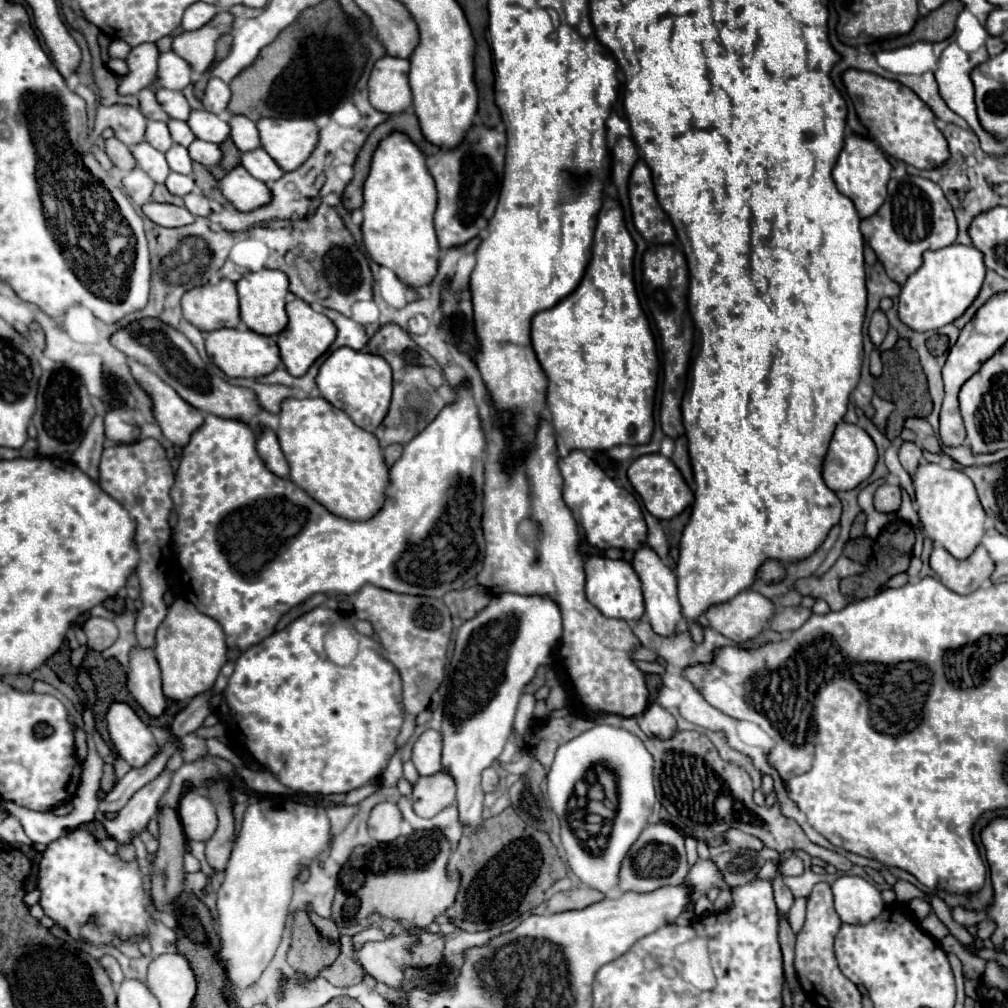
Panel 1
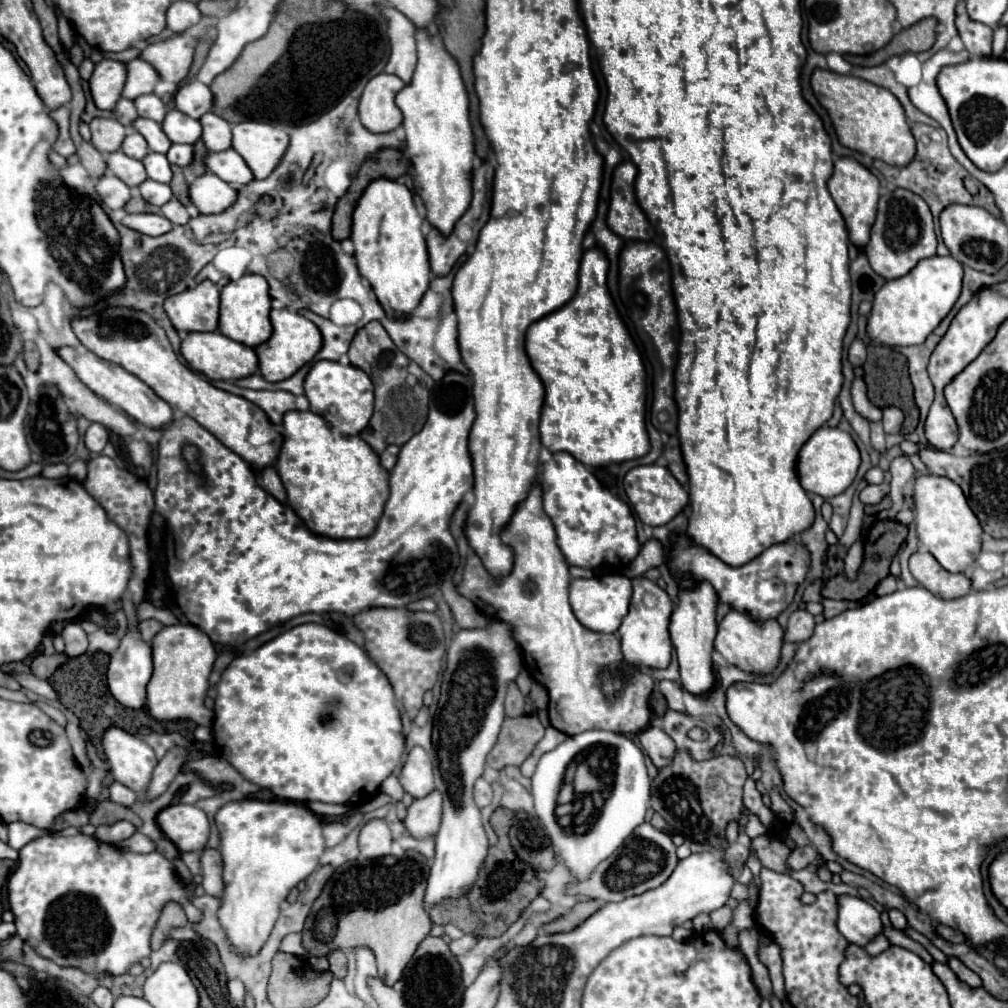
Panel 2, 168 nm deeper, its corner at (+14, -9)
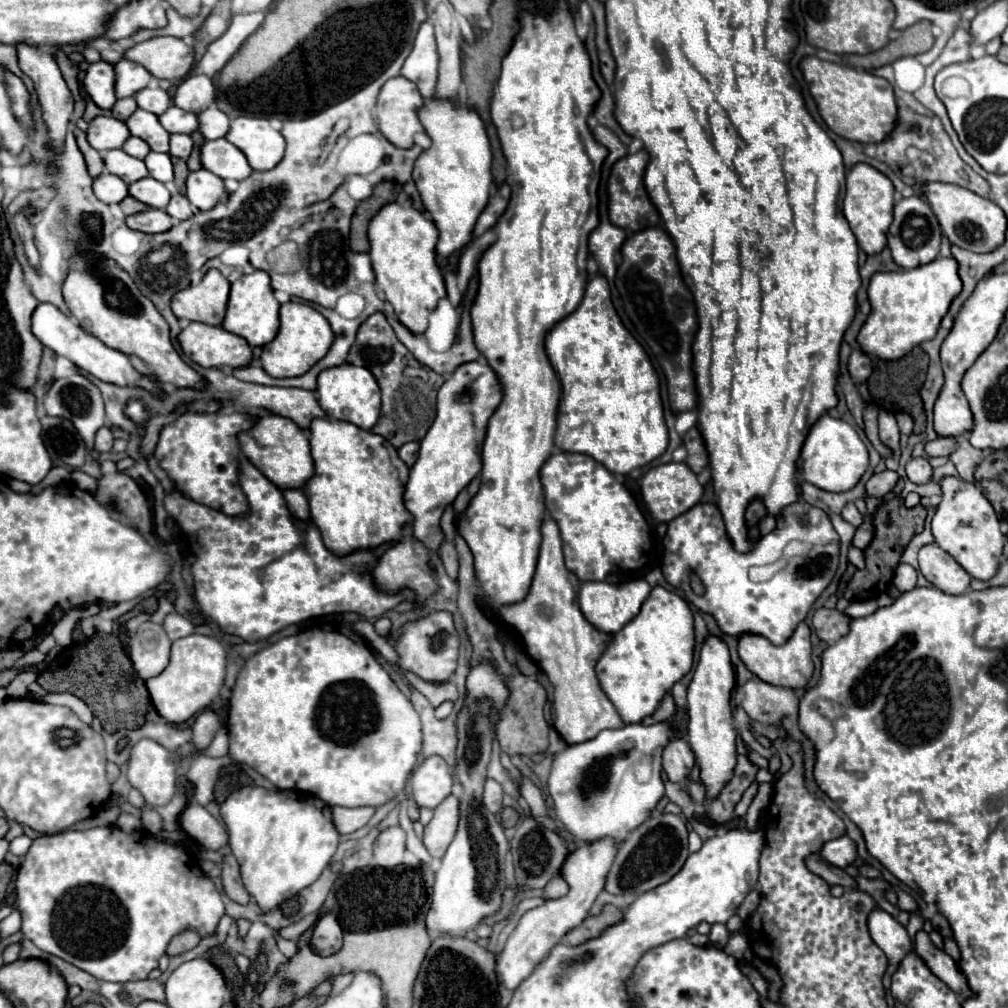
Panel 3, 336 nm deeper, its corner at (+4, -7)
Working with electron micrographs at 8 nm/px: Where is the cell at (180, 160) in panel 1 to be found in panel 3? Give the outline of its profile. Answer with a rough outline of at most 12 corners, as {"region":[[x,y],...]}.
{"region":[[150,152],[146,168],[160,182],[174,180],[170,154]]}

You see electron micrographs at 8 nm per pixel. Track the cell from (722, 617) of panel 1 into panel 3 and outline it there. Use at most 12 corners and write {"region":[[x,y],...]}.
{"region":[[800,622],[780,646],[740,634],[746,668],[774,686],[812,676],[810,628]]}

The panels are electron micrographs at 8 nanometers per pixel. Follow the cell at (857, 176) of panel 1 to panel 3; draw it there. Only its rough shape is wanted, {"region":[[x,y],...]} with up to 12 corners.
{"region":[[870,164],[846,172],[844,216],[866,254],[886,246],[894,186]]}

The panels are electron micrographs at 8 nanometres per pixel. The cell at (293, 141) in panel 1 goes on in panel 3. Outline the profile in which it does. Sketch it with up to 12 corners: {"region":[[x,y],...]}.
{"region":[[242,113],[226,140],[254,170],[272,170],[286,148],[283,120]]}

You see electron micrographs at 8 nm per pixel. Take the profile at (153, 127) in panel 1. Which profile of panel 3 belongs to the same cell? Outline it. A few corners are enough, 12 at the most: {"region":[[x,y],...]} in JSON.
{"region":[[130,136],[124,142],[124,152],[134,158],[146,158],[150,146],[138,138]]}

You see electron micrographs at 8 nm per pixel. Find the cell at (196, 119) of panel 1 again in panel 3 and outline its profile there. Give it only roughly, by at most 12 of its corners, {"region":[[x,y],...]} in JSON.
{"region":[[170,106],[160,124],[170,134],[198,132],[198,116]]}

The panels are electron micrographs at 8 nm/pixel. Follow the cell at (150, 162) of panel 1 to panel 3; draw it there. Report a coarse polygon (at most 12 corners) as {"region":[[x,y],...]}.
{"region":[[124,150],[104,154],[106,170],[126,184],[148,176],[144,160]]}

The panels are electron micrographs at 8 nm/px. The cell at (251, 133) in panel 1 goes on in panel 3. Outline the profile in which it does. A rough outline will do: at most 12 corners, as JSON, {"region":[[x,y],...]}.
{"region":[[214,104],[200,118],[206,140],[224,138],[230,130],[228,114]]}

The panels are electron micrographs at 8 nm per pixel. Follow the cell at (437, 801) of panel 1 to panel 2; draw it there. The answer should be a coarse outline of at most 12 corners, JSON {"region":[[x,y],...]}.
{"region":[[442,794],[412,802],[404,824],[416,840],[438,832]]}

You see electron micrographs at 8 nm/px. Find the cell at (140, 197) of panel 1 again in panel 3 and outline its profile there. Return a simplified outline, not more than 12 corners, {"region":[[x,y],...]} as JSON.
{"region":[[110,172],[94,180],[94,194],[106,204],[122,202],[128,184]]}

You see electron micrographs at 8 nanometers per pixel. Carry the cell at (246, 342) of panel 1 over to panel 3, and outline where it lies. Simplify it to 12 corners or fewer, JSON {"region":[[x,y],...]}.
{"region":[[190,322],[178,336],[202,368],[246,368],[250,344],[222,326]]}

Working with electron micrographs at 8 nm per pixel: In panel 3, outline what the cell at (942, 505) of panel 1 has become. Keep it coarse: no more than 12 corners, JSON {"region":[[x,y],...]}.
{"region":[[940,480],[932,536],[972,578],[998,570],[1004,534],[974,484]]}

